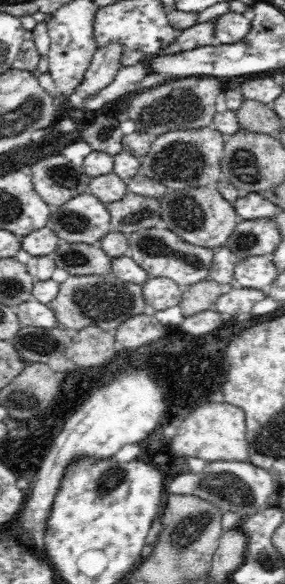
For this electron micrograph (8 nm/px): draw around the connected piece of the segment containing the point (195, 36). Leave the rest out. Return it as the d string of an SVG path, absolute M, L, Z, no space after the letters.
M214 17L205 22L198 22L196 25L185 29L171 46L162 48L157 55L166 55L166 53L178 53L180 51L190 51L202 46L215 45L213 41L216 31L217 19Z

